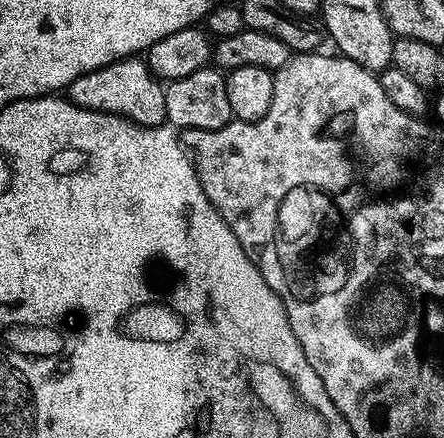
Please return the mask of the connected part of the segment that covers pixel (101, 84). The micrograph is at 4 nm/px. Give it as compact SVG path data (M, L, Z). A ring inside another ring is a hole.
M138 55L122 57L96 71L80 75L66 86L64 93L74 105L101 113L115 113L118 117L127 117L137 125L167 124L166 91L163 82L154 76L149 65Z

